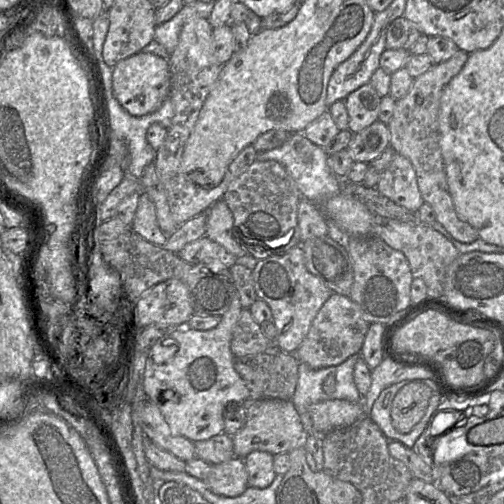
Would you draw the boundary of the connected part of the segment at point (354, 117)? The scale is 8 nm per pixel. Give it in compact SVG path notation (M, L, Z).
M371 83L351 92L344 101L352 133L358 133L378 120L381 97Z

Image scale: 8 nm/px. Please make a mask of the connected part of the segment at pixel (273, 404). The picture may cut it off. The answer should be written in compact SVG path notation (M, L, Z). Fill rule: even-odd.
M258 399L239 403L246 403L247 415L244 426L232 435L235 457L244 459L255 450L276 455L305 447L309 433L305 430L301 417L291 400Z

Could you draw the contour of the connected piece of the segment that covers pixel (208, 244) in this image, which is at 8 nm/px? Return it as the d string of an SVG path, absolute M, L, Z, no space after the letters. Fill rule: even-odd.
M204 236L188 243L177 255L191 264L205 263L230 269L236 264L237 257L228 252L223 246Z

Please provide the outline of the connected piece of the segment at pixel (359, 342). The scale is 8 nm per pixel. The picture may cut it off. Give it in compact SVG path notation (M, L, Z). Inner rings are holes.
M332 292L314 318L306 338L294 352L295 357L313 369L337 366L360 353L369 325L357 303L350 297Z

